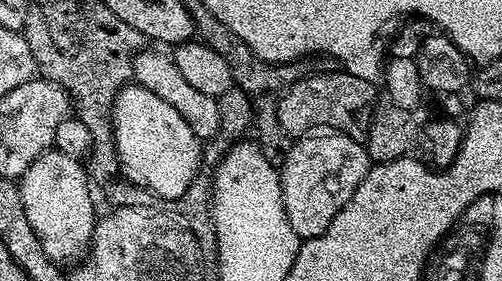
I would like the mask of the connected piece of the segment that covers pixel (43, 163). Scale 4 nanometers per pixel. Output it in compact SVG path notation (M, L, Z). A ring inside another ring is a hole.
M55 148L46 151L26 172L18 179L20 195L22 196L22 208L26 208L26 220L30 220L30 228L38 236L46 256L51 262L76 264L87 255L92 244L92 233L98 221L98 215L91 206L89 189L87 188L89 176L85 163L79 158L71 158Z

